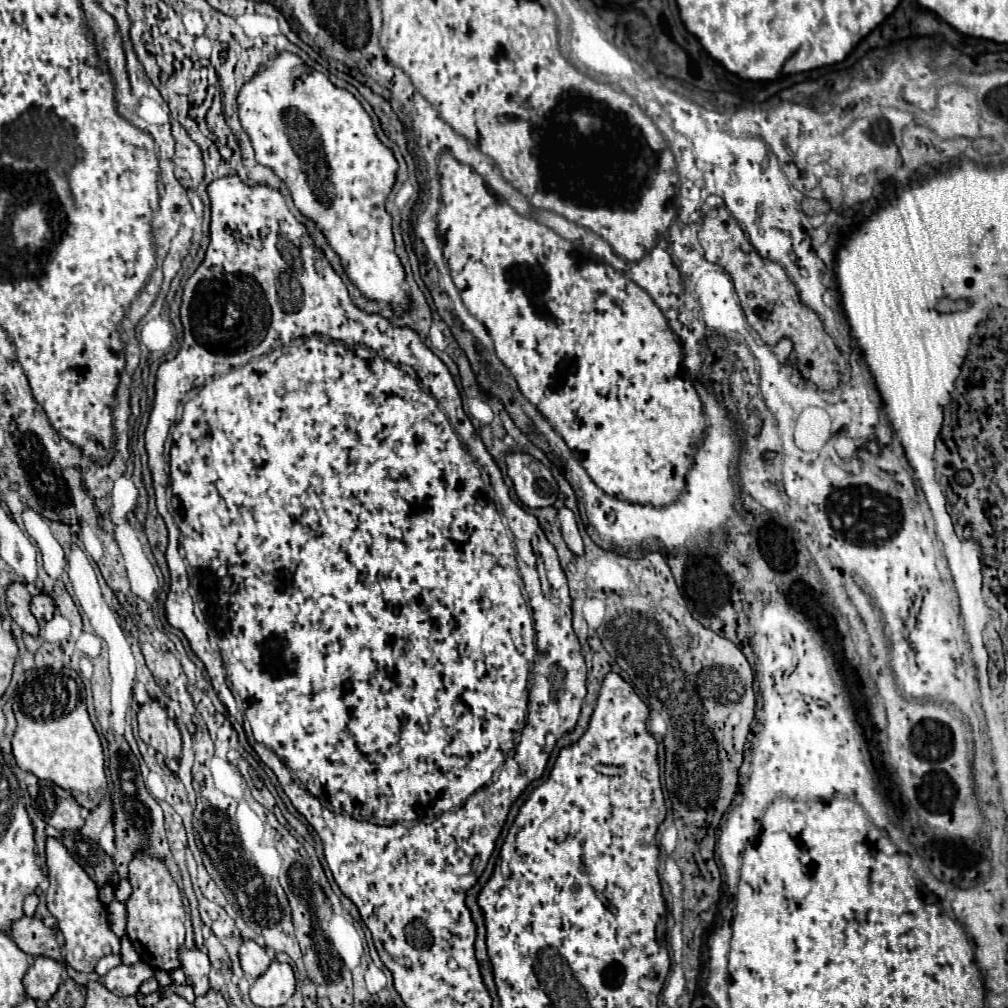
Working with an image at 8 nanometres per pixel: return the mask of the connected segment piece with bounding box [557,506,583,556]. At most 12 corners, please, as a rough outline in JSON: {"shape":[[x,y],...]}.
{"shape":[[559,508],[561,534],[567,548],[581,556],[583,540],[575,514]]}

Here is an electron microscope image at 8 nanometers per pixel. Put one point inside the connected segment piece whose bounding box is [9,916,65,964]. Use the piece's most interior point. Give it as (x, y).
(30, 934)

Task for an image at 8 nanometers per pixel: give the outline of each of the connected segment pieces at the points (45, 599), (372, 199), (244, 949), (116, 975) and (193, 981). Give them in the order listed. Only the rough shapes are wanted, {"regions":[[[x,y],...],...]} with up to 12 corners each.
{"regions":[[[47,594],[31,598],[39,622],[51,620],[55,604]],[[279,52],[239,90],[367,300],[409,312],[385,208],[399,164],[351,92]],[[253,940],[239,948],[243,972],[251,978],[269,968],[271,958]],[[145,962],[121,964],[103,982],[117,996],[137,994],[155,970]],[[181,950],[183,972],[195,996],[205,996],[209,958],[199,950]]]}

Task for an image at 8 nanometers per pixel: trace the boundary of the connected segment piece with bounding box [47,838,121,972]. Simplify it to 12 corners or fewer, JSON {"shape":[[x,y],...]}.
{"shape":[[47,840],[47,908],[67,966],[93,972],[121,938],[99,888]]}

